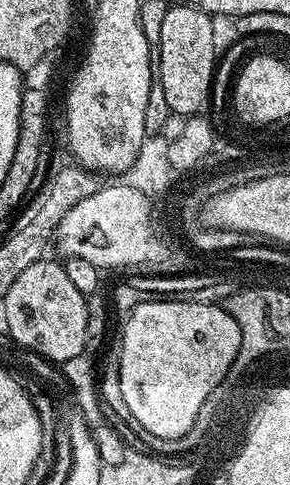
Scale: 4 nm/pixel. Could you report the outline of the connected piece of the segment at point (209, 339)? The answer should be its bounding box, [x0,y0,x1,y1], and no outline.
[119,298,239,440]

